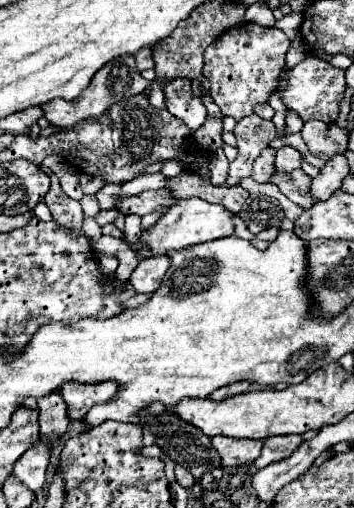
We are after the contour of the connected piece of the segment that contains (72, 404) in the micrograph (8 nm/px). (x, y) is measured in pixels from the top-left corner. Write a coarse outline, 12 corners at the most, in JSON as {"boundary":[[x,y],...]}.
{"boundary":[[67,382],[61,398],[71,420],[115,396],[115,382]]}

